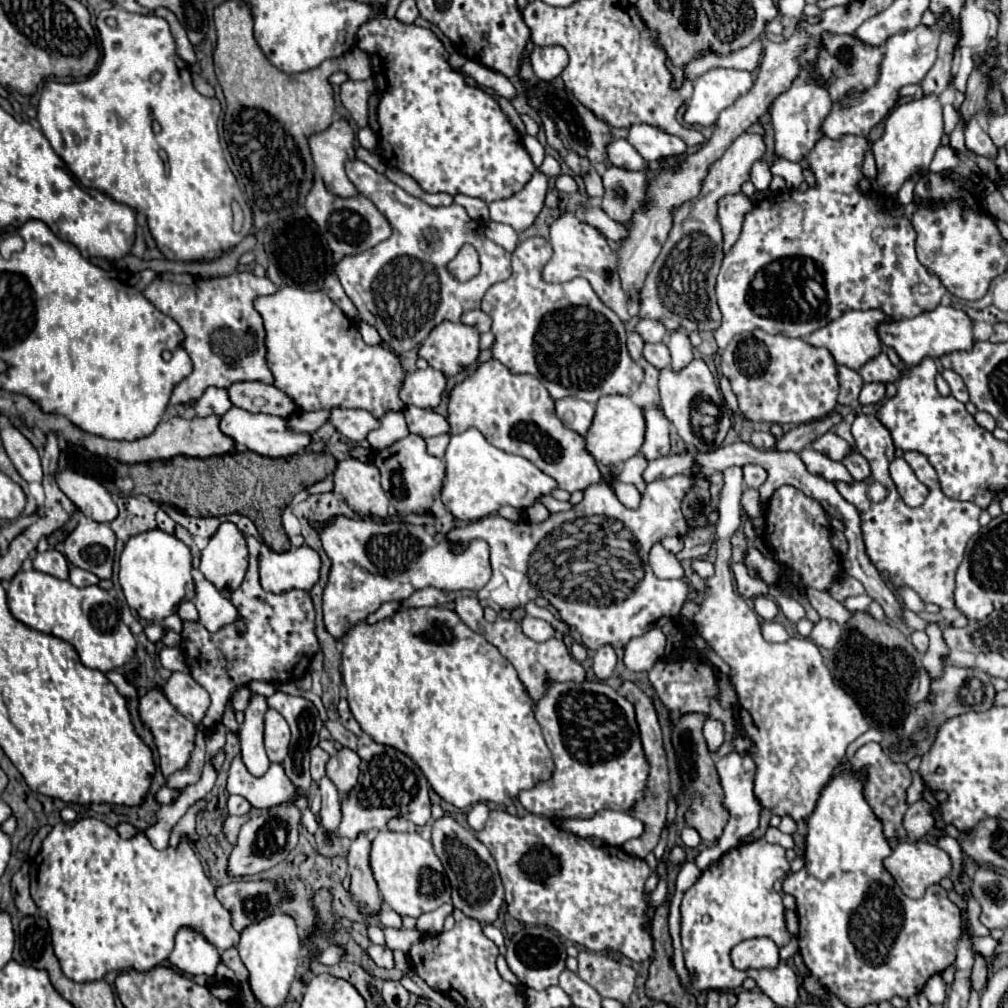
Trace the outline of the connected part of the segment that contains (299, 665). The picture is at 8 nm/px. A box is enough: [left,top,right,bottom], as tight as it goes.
[183,536,319,728]

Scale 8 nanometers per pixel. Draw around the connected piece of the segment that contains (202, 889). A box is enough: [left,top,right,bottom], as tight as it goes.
[31,818,239,982]

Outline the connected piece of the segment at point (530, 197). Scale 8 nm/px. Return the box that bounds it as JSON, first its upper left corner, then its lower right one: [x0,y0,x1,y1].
[489,170,547,232]

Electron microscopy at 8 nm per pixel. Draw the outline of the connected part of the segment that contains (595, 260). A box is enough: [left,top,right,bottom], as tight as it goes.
[543,214,631,322]

